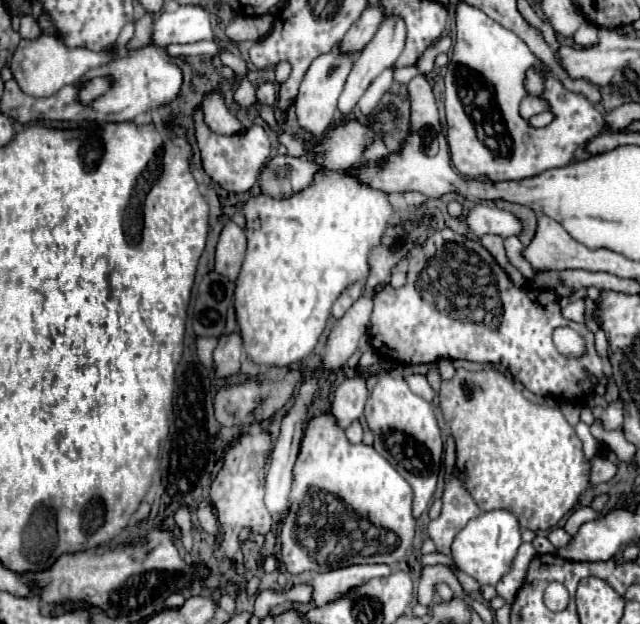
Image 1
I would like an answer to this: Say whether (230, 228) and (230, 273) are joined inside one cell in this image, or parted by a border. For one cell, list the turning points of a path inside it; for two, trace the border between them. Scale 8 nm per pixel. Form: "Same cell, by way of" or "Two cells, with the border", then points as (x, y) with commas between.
Same cell, by way of (233, 251)

